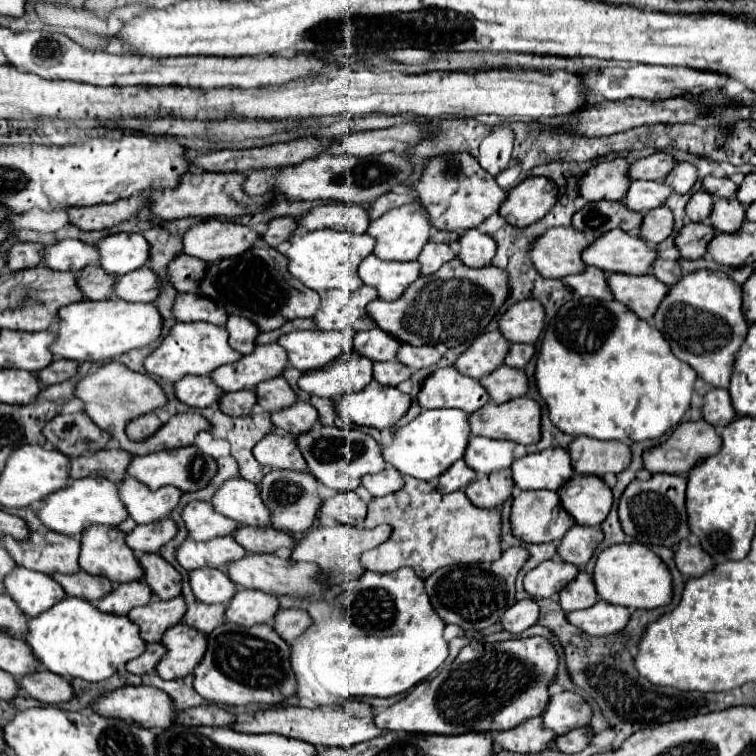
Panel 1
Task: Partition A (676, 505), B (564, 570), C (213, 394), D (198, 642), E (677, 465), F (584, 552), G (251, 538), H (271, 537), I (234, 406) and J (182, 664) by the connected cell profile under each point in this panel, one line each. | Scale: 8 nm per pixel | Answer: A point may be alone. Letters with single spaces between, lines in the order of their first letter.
A
B
C
D J
E
F
G H
I

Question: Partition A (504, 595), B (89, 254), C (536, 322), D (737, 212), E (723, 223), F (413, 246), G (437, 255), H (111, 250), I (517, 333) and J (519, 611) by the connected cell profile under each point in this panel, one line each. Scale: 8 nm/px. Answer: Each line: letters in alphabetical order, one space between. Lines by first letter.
A
B
C I
D E
F
G
H
J

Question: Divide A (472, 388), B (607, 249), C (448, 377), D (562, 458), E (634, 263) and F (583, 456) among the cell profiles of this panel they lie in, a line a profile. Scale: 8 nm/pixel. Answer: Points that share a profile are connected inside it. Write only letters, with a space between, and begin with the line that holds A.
A C
B E
D
F

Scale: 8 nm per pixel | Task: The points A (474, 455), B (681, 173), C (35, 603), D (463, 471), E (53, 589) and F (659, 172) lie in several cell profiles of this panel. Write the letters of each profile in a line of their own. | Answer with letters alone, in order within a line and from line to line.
A
B
C E
D
F

